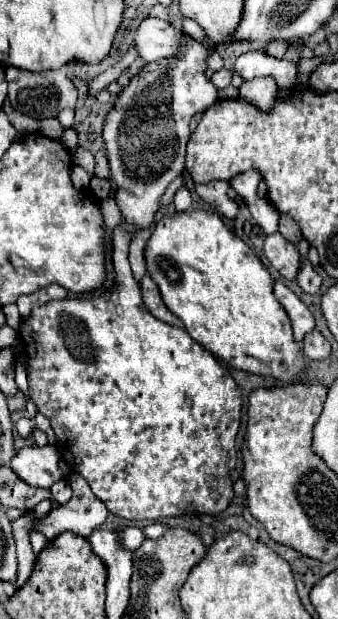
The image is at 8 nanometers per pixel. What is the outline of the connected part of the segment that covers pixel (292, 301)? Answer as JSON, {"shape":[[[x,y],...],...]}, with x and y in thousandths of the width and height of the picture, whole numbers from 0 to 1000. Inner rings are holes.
{"shape":[[[814,456],[808,475],[825,485],[825,491],[843,498],[843,504],[855,507],[855,514],[861,514],[873,549],[891,553],[896,543],[932,530],[932,517],[926,517],[914,498],[837,456]]]}

